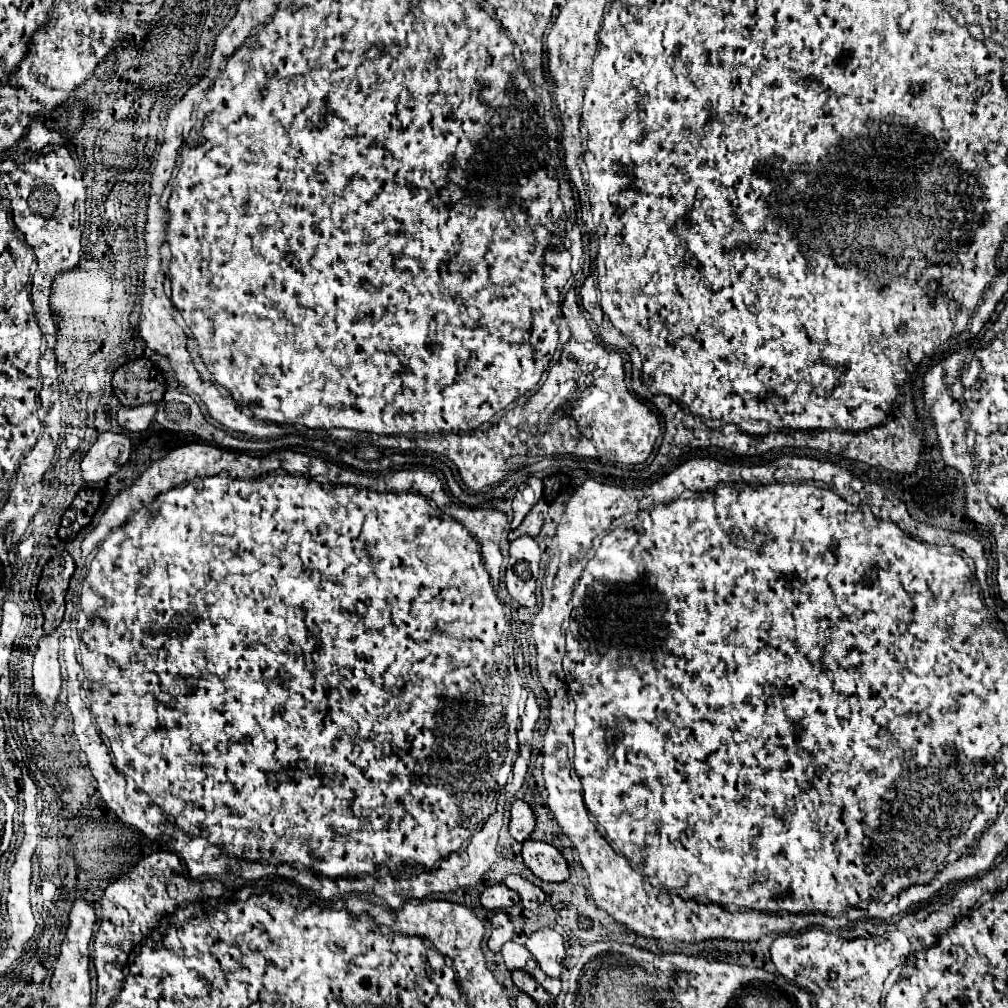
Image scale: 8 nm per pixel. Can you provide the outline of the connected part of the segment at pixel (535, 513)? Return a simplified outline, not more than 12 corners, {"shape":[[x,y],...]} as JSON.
{"shape":[[541,499],[529,511],[509,539],[519,535],[537,537],[547,515],[547,503]]}

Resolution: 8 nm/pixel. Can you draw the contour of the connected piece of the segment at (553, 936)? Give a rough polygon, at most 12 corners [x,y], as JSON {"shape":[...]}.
{"shape":[[539,929],[525,947],[549,977],[561,977],[565,947],[557,931]]}

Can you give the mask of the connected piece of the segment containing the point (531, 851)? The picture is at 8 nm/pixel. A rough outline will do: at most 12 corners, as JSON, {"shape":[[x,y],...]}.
{"shape":[[527,839],[521,857],[543,881],[569,877],[563,855],[545,841]]}

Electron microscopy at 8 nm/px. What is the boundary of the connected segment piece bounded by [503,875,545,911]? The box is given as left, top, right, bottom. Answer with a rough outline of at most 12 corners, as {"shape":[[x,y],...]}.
{"shape":[[521,875],[505,877],[509,889],[517,891],[523,907],[539,909],[545,893]]}

